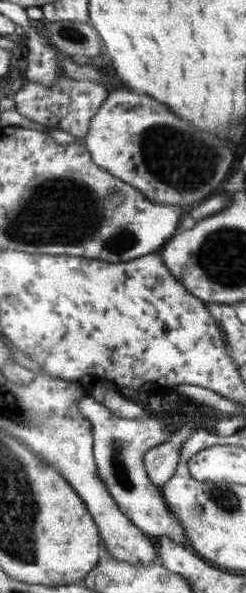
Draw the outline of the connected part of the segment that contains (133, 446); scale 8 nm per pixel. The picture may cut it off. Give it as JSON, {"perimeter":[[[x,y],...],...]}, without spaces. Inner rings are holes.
{"perimeter":[[[89,395],[81,397],[77,406],[81,416],[90,422],[94,440],[94,462],[98,467],[97,475],[113,496],[121,513],[149,537],[167,536],[188,547],[184,527],[171,514],[162,496],[162,490],[153,485],[144,466],[144,455],[149,449],[168,441],[168,437],[173,433],[168,431],[169,427],[164,419],[159,418],[153,411],[143,412],[139,419],[121,419],[91,399]]]}

